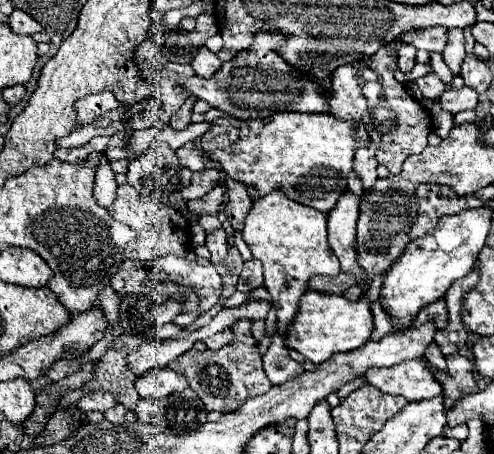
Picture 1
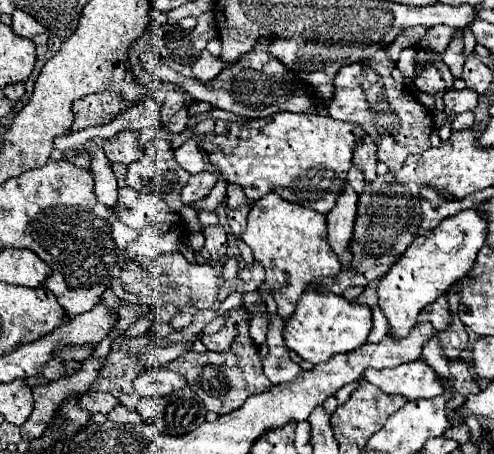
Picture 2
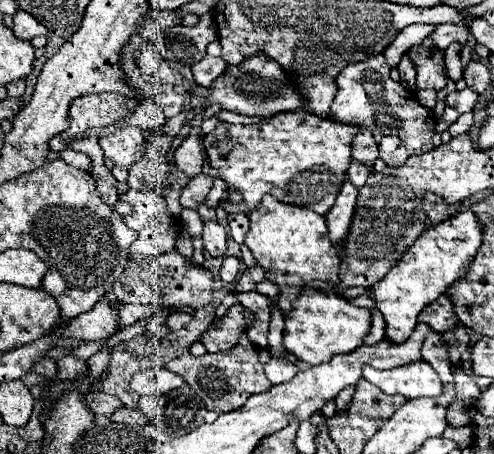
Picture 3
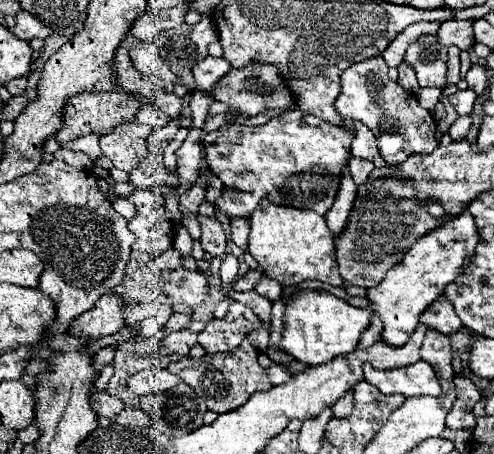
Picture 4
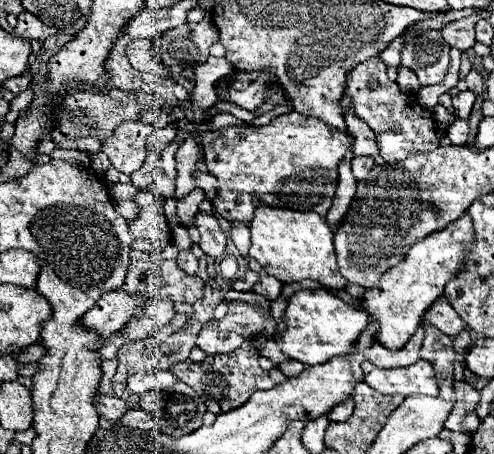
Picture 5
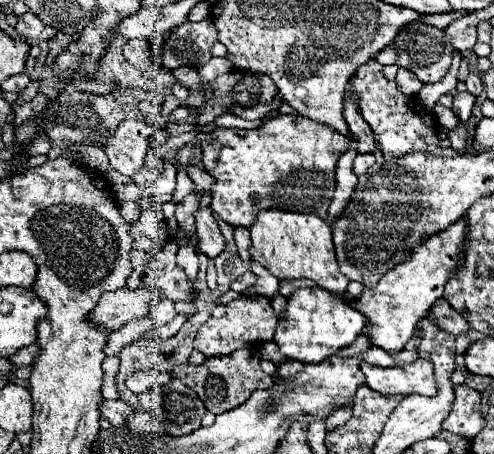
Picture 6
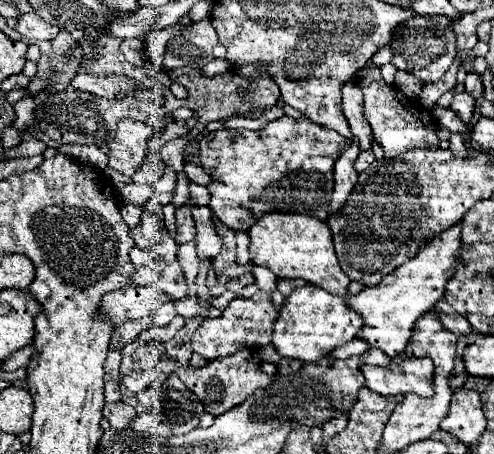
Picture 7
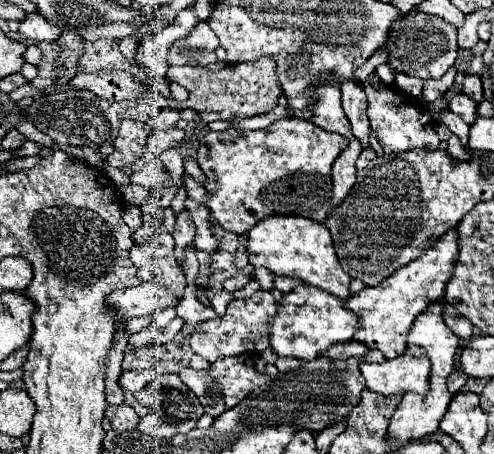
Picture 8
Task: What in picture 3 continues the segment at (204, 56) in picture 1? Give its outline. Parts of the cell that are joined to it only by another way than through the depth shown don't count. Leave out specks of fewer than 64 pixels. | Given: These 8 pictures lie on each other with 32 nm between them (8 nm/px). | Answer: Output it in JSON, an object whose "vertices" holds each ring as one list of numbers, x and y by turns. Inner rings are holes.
{"vertices":[[206,54,198,64,192,66,192,74,194,74,196,84,204,86,204,88,210,88,212,82,218,76,222,76,226,70,228,70,228,62,222,58,214,58,210,54]]}

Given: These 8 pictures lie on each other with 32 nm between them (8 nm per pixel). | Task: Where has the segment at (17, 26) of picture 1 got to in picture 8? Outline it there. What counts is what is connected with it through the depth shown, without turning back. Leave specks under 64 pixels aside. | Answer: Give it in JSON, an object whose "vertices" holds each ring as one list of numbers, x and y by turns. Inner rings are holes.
{"vertices":[[28,14,26,20,20,22,20,34,34,42,54,42,60,38,62,28,56,24,50,24,48,20,36,14]]}

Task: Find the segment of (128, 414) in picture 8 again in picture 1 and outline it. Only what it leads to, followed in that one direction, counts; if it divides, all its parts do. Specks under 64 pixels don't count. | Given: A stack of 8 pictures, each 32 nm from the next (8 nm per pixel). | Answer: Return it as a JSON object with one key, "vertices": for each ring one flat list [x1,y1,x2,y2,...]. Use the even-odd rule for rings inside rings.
{"vertices":[[96,390,96,392,90,392,86,398,82,398,78,402,78,408,88,412,88,410,98,410,98,412,106,412,110,410,112,406,116,406,116,398,108,392,102,392,102,390]]}

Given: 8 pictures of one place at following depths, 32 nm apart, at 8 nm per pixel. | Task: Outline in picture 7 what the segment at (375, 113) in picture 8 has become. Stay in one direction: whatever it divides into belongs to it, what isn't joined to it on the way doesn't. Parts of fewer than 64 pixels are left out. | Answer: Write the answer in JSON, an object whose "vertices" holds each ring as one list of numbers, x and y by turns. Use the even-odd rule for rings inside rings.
{"vertices":[[372,66,366,70,366,76,356,80,356,84,364,92,364,114,368,116,368,122,374,132,374,140,384,148,384,154,388,158,396,158,404,154,410,148,426,148,426,150,436,150,440,140,436,136,436,122,416,98,408,102,408,98,394,88,392,84,386,84,380,76,378,66]]}

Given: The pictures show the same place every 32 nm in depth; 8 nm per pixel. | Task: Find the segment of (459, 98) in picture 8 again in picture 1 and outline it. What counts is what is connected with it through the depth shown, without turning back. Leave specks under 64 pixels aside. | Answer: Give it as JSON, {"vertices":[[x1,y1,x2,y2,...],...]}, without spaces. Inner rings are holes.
{"vertices":[[464,86,460,90,452,88,442,94,442,108,448,110,450,114,458,114,462,110,472,110,478,104,478,92]]}

